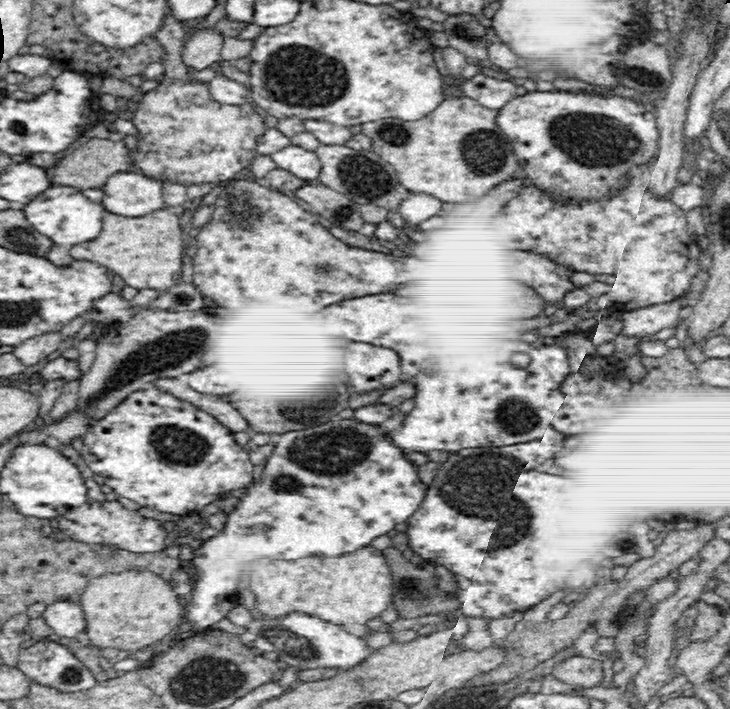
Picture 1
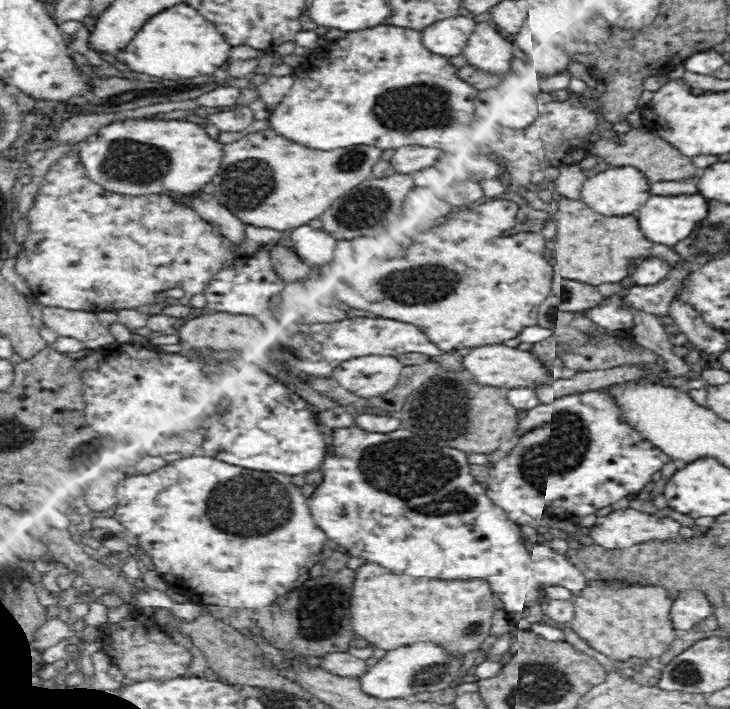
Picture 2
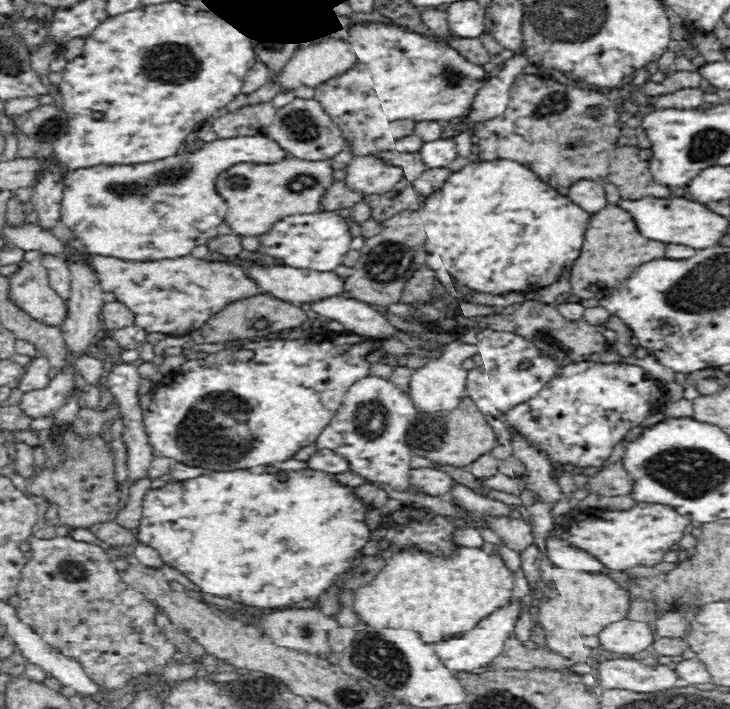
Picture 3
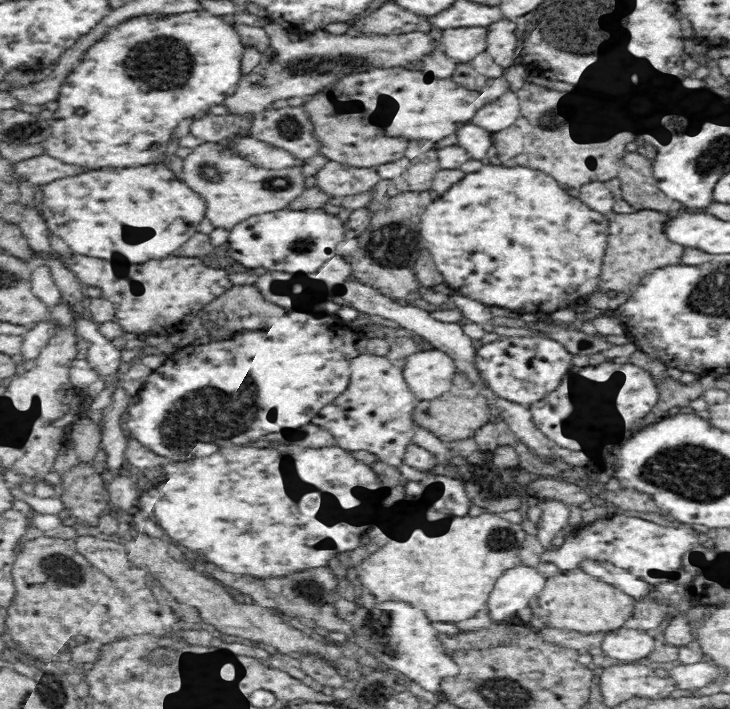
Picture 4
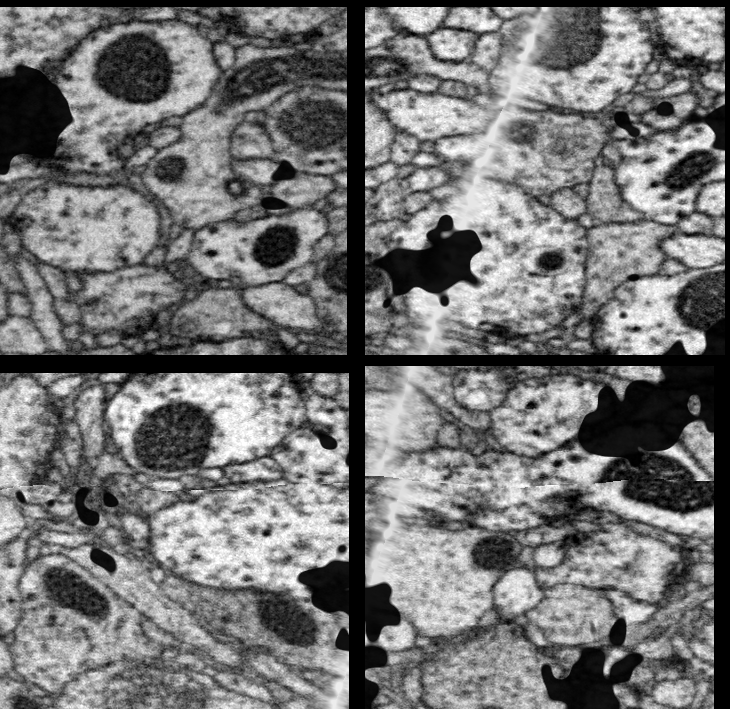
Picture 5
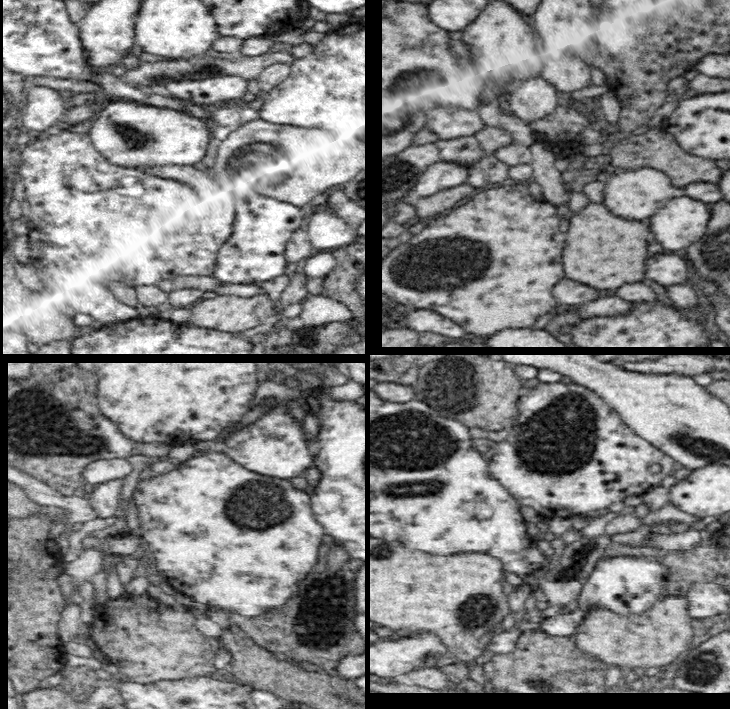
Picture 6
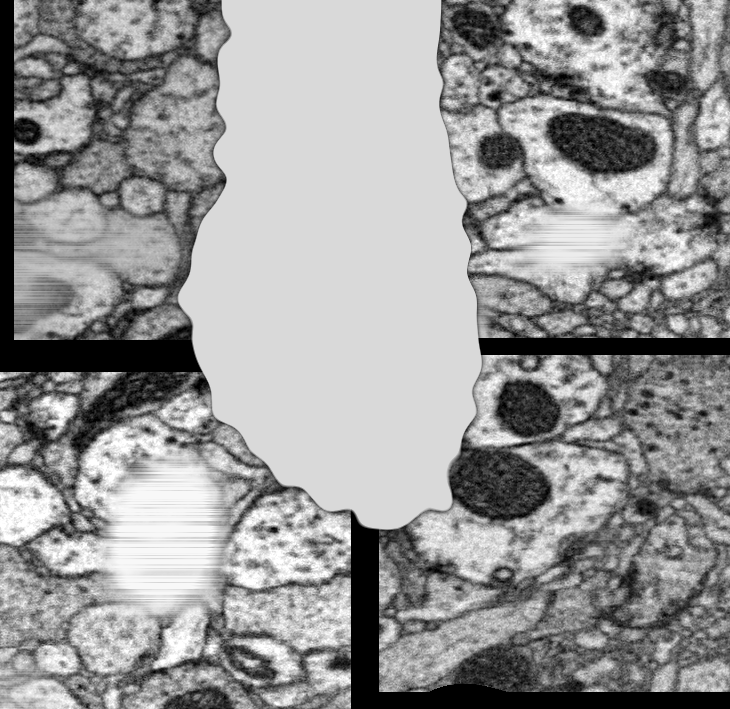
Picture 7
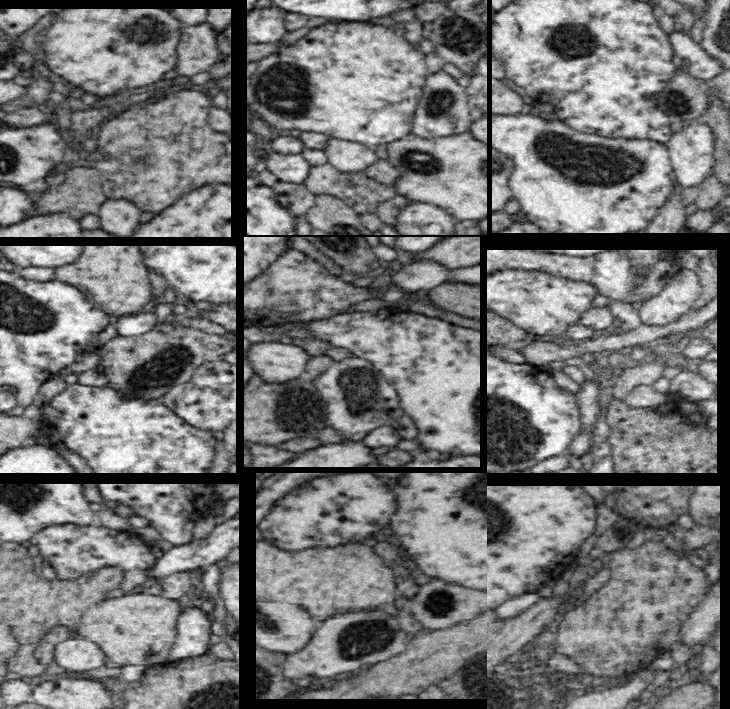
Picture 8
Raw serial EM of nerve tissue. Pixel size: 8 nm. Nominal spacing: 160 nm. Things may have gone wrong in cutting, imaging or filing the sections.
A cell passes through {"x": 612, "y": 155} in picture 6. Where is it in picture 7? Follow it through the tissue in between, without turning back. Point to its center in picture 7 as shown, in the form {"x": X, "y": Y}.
{"x": 102, "y": 165}

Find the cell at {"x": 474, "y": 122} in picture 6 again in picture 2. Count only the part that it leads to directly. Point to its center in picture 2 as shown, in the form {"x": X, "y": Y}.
{"x": 406, "y": 161}

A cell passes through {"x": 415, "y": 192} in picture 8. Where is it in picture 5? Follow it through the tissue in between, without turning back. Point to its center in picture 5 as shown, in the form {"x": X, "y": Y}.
{"x": 195, "y": 177}

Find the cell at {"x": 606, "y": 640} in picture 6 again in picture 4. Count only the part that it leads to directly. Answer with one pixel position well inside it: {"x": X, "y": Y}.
{"x": 575, "y": 601}

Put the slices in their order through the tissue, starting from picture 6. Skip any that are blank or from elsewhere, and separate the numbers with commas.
6, 2, 1, 7, 8, 3, 4, 5

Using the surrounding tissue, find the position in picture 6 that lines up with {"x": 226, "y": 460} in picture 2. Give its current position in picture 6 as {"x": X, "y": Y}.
{"x": 233, "y": 460}

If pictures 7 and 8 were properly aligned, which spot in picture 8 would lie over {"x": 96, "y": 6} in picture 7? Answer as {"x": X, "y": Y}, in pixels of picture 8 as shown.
{"x": 69, "y": 29}

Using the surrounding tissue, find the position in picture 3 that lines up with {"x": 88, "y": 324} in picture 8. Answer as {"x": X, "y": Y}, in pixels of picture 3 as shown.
{"x": 628, "y": 301}

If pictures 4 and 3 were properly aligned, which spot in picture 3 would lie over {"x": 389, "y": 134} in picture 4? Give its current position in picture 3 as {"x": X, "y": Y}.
{"x": 392, "y": 111}

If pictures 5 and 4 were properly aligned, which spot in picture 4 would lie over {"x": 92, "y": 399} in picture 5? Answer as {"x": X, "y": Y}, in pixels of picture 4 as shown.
{"x": 119, "y": 383}

